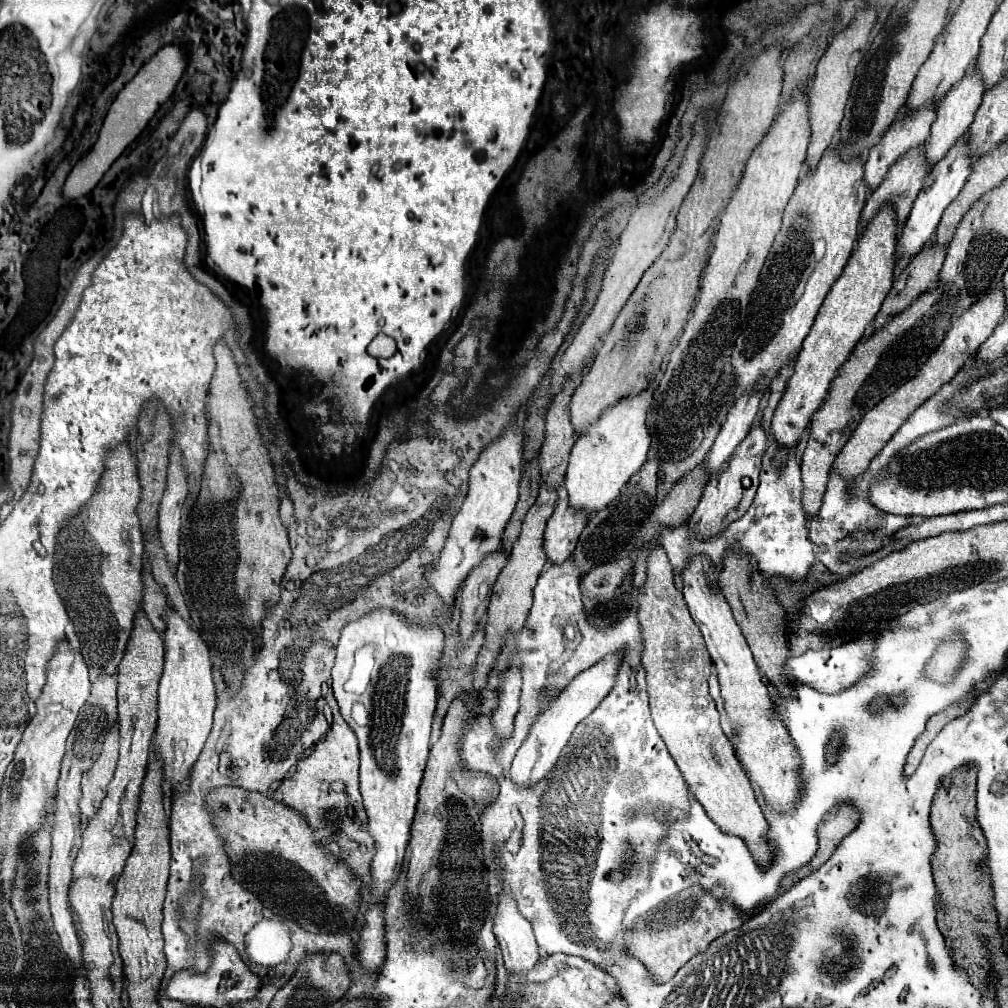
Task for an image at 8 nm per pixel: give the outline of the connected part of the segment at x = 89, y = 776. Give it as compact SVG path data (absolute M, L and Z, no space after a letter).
M113 726L113 730L105 738L101 756L97 758L93 768L83 774L83 782L81 782L83 798L79 802L79 810L81 810L81 820L83 822L89 820L97 812L101 800L105 798L107 784L113 778L115 762L119 758L117 752L119 752L119 732L117 732L117 726Z

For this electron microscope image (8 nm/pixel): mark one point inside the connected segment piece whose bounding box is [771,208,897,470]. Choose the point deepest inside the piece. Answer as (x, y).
(848, 311)

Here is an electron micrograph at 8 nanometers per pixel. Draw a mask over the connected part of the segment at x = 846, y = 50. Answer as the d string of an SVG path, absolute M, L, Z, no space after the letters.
M873 8L857 10L853 24L845 32L833 38L827 52L821 56L817 64L813 86L807 94L809 96L809 124L811 124L811 140L807 148L807 160L805 160L807 168L815 168L815 164L819 164L823 152L831 146L831 140L835 132L839 130L839 122L843 120L843 108L845 108L845 102L847 102L847 96L855 78L855 68L865 54L865 44L869 42L869 34L873 26L875 26L875 10Z

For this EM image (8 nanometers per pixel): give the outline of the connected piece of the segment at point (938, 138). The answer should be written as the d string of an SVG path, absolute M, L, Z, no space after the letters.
M971 66L971 70L967 70L965 78L959 84L955 84L951 88L951 92L945 96L943 104L939 104L937 120L931 124L931 136L923 146L923 154L925 154L925 160L927 160L929 168L933 168L943 158L943 154L947 154L957 144L957 140L967 132L967 128L973 122L973 116L975 116L975 112L977 112L977 108L981 104L983 92L985 92L983 80L979 78L977 68Z

